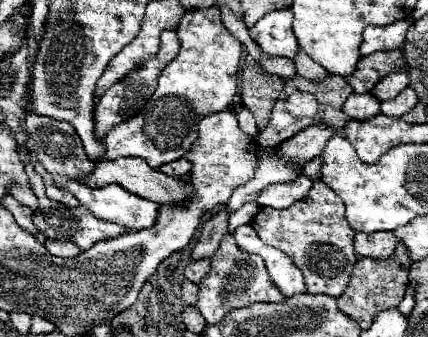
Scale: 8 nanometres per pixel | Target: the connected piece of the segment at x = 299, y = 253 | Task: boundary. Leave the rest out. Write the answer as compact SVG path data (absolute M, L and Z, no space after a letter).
M314 180L308 196L294 202L290 208L260 208L250 224L264 244L278 248L292 258L292 262L302 270L310 294L328 294L338 298L346 290L352 266L358 260L352 244L356 232L344 222L344 202L340 202L340 198L324 186L322 180Z

